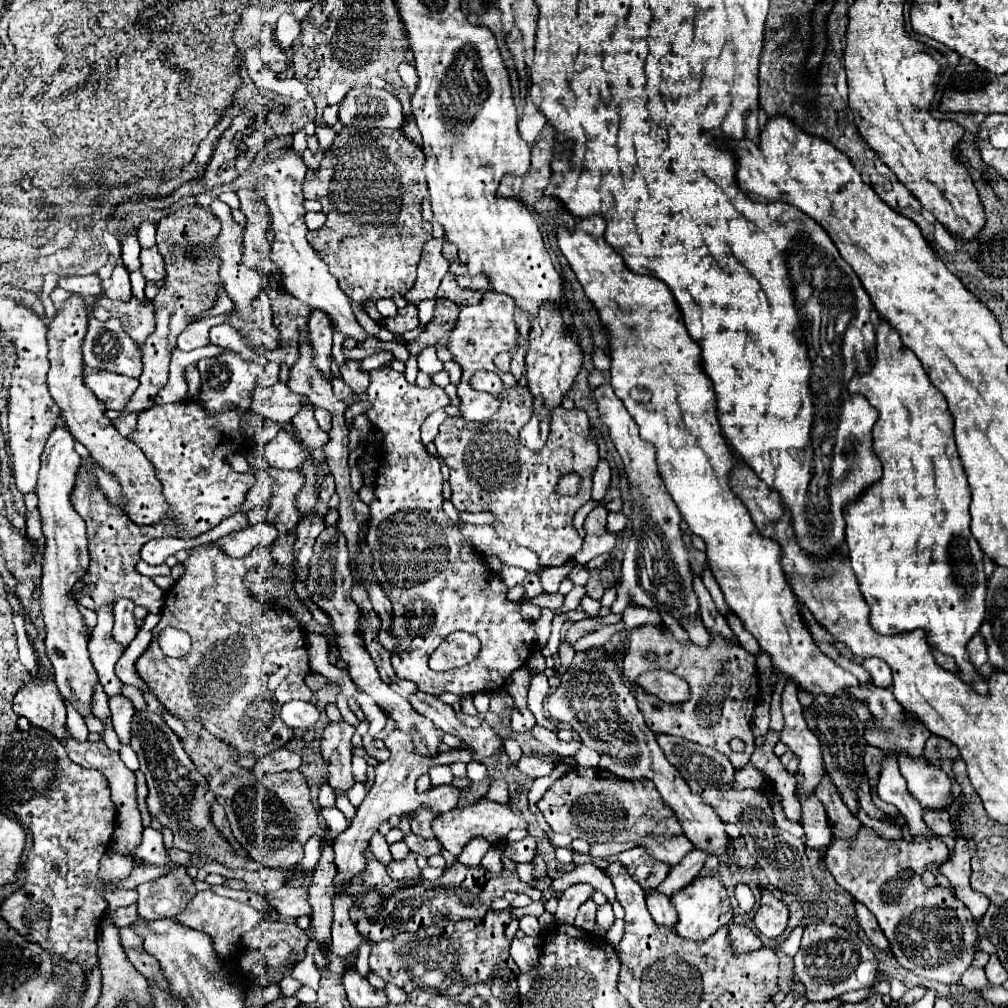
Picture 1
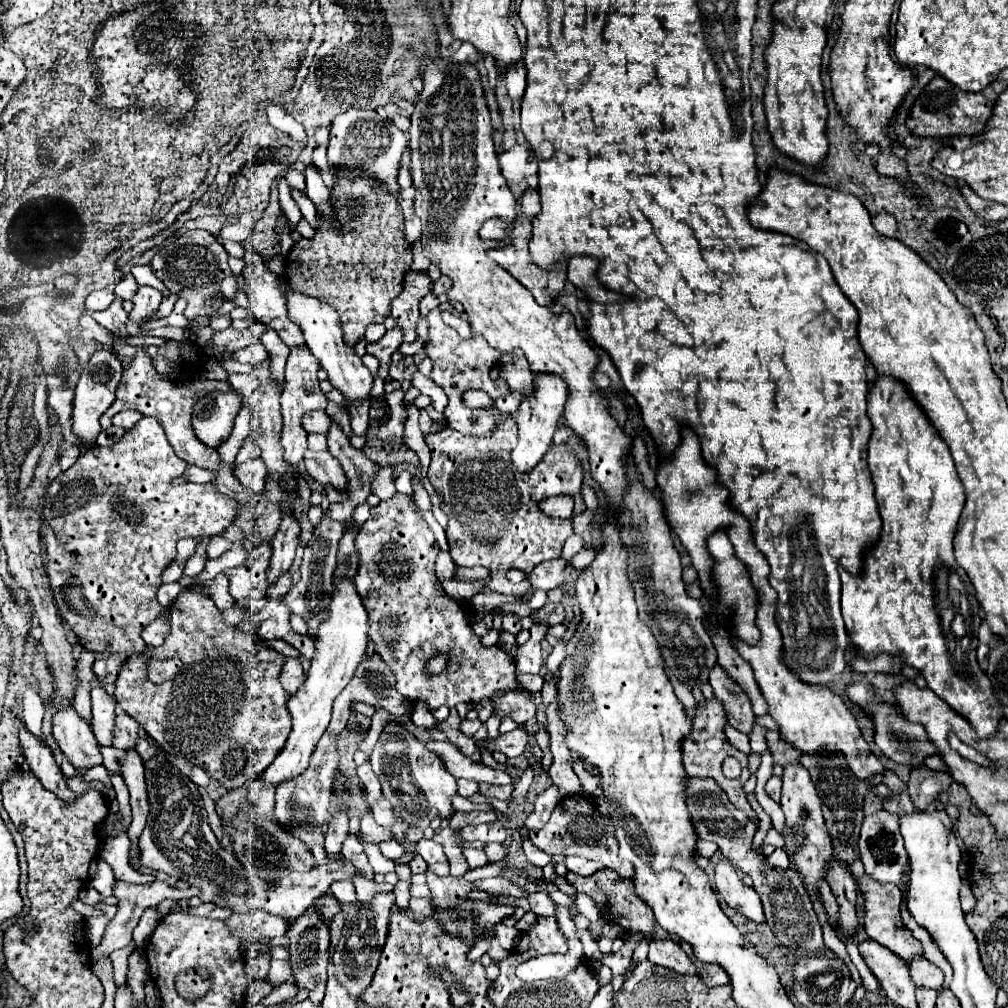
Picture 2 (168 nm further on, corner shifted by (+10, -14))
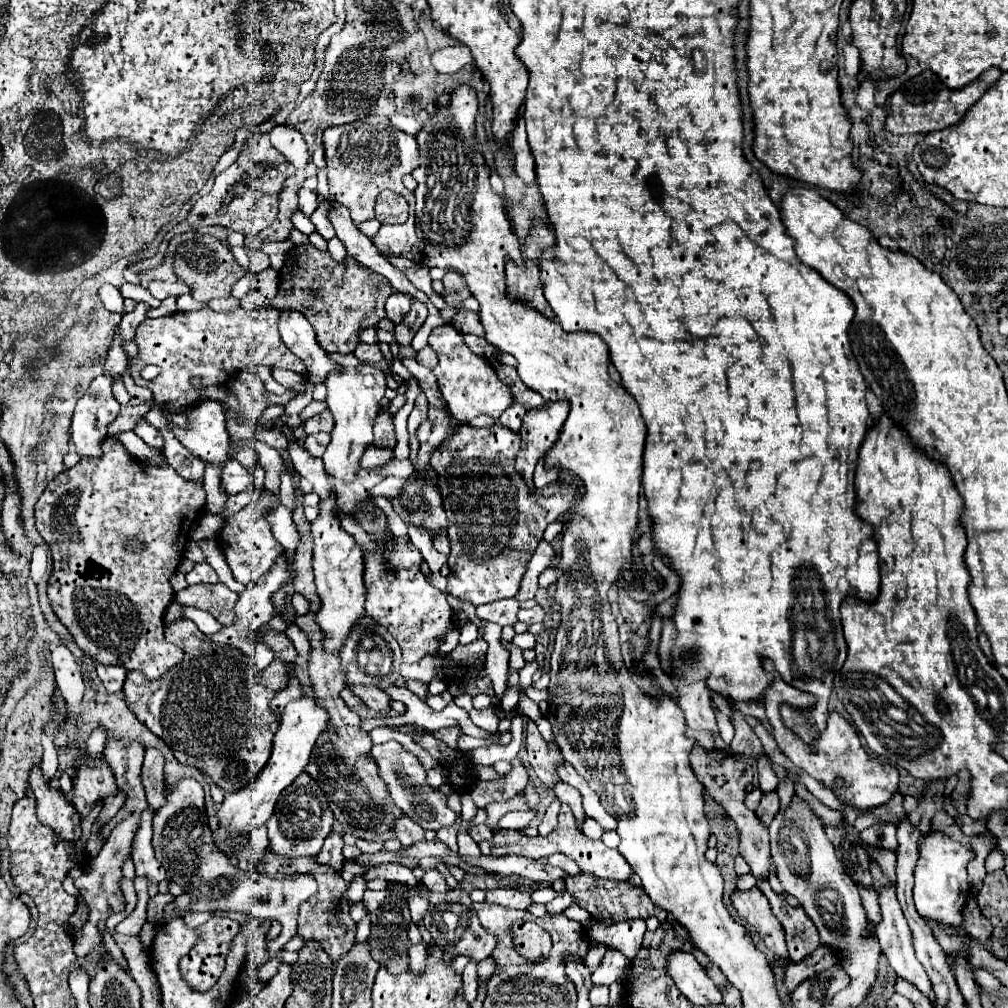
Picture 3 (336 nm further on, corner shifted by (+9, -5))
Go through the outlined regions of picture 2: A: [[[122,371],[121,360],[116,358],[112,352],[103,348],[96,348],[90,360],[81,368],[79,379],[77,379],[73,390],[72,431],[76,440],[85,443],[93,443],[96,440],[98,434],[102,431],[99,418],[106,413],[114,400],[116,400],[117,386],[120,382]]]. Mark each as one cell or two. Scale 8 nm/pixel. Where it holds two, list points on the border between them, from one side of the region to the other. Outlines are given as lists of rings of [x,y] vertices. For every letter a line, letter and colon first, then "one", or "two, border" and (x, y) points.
A: one

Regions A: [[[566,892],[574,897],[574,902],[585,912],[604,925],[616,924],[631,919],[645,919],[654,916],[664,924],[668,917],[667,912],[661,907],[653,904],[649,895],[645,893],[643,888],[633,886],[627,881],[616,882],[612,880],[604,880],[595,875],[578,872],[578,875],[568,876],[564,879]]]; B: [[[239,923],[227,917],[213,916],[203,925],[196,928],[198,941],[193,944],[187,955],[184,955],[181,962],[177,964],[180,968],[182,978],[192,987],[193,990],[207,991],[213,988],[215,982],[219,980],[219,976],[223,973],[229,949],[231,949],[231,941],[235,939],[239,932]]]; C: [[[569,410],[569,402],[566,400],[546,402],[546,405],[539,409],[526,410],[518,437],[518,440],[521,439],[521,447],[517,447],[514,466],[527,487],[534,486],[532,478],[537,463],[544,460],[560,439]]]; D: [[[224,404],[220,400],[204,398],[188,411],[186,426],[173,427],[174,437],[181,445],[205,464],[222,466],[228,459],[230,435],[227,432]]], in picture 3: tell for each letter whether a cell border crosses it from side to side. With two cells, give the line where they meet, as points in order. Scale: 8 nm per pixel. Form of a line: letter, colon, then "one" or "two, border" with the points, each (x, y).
A: one
B: one
C: one
D: one

